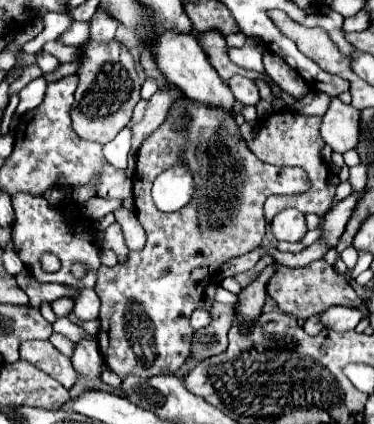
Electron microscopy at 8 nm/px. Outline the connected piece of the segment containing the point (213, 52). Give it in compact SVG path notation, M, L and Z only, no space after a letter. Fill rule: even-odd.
M210 29L208 33L200 33L198 39L200 39L200 45L202 45L204 53L208 55L212 67L218 71L218 75L220 75L224 81L228 81L232 75L244 75L244 77L248 77L248 79L252 79L252 81L262 79L262 81L268 83L268 79L266 79L264 73L246 71L246 69L242 69L242 67L238 67L236 63L230 61L230 57L228 57L228 45L226 45L224 35L222 35L220 31Z

